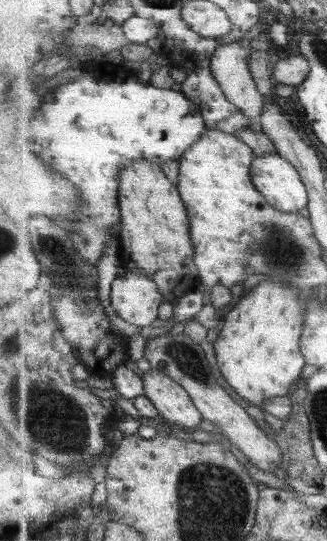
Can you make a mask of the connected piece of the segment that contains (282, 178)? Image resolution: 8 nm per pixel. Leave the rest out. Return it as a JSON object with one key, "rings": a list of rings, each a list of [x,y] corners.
{"rings":[[[281,154],[256,156],[252,167],[255,185],[281,211],[299,213],[309,206],[310,195],[301,172]]]}

